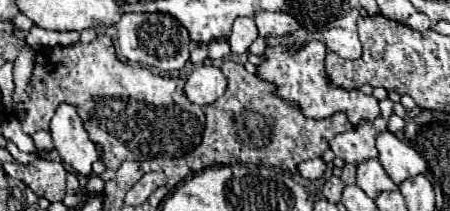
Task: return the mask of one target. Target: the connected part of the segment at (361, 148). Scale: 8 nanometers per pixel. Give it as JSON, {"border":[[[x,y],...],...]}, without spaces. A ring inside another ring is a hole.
{"border":[[[377,117],[361,127],[353,127],[351,131],[335,135],[329,147],[345,163],[361,163],[365,159],[377,157],[375,137],[385,129],[387,129],[387,121],[383,117]]]}

